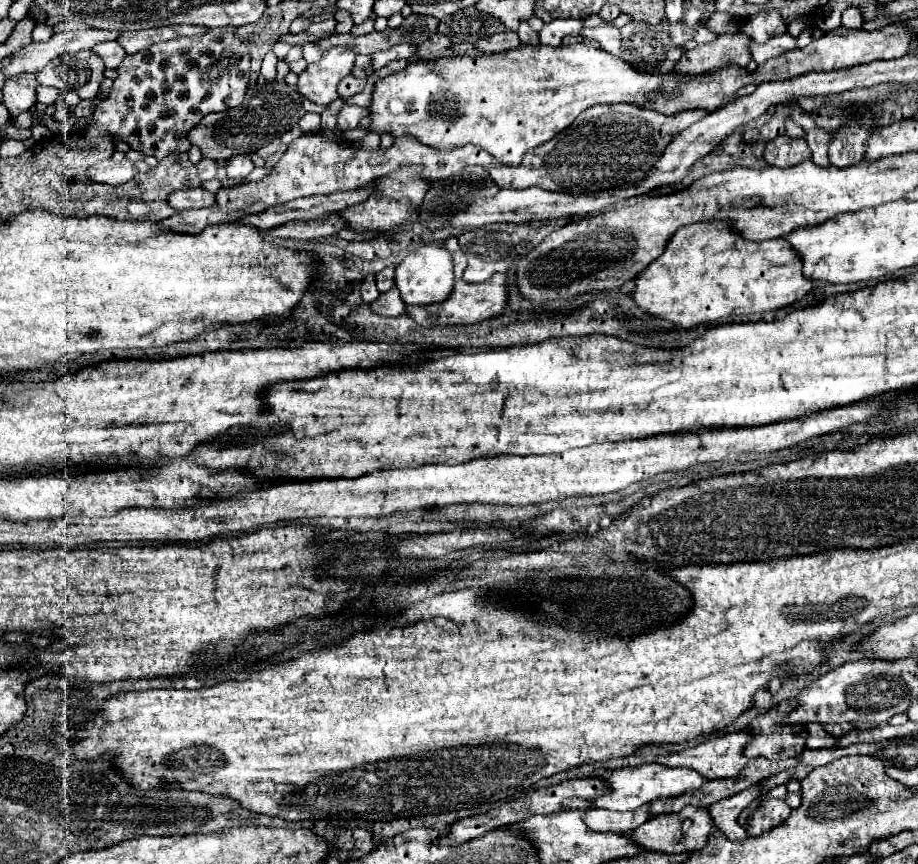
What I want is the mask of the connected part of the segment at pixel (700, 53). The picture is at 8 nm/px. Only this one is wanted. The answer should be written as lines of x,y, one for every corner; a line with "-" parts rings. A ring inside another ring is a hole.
743,33
735,35
721,35
717,41
697,46
684,52
675,63
675,73
683,75
699,75
707,69
715,69
721,65
727,65
729,61
735,61
739,67
747,67
751,61
749,55
749,37

